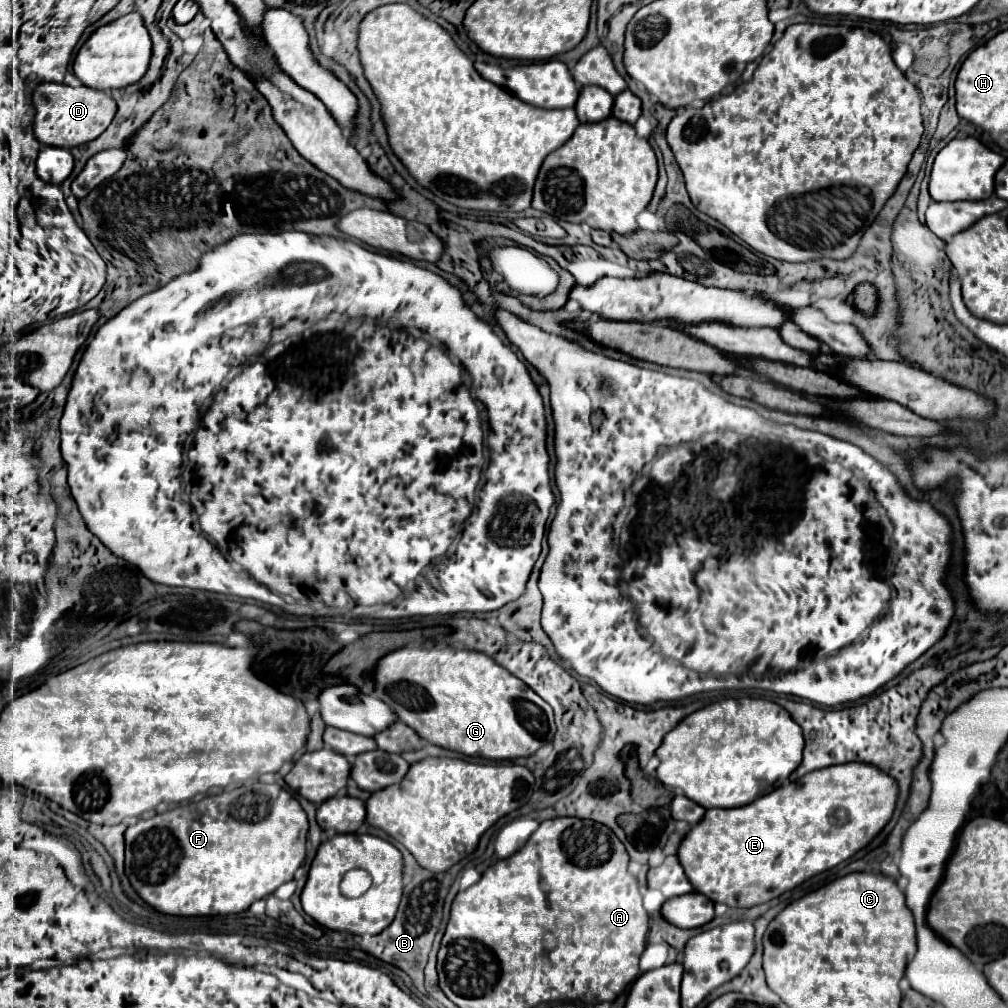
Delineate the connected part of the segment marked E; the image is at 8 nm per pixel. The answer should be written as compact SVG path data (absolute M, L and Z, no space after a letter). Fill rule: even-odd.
M865 762L827 766L825 770L813 770L813 774L805 774L805 778L775 788L773 792L757 798L747 806L729 810L707 810L703 820L695 824L681 842L677 856L695 892L701 892L713 902L723 902L733 908L751 908L769 902L787 890L793 890L815 874L831 870L839 862L851 858L855 852L865 848L891 820L897 798L897 780L889 778L889 774L881 774L877 766L865 766ZM699 854L705 854L705 858L701 860ZM707 854L713 854L713 864L709 862Z

